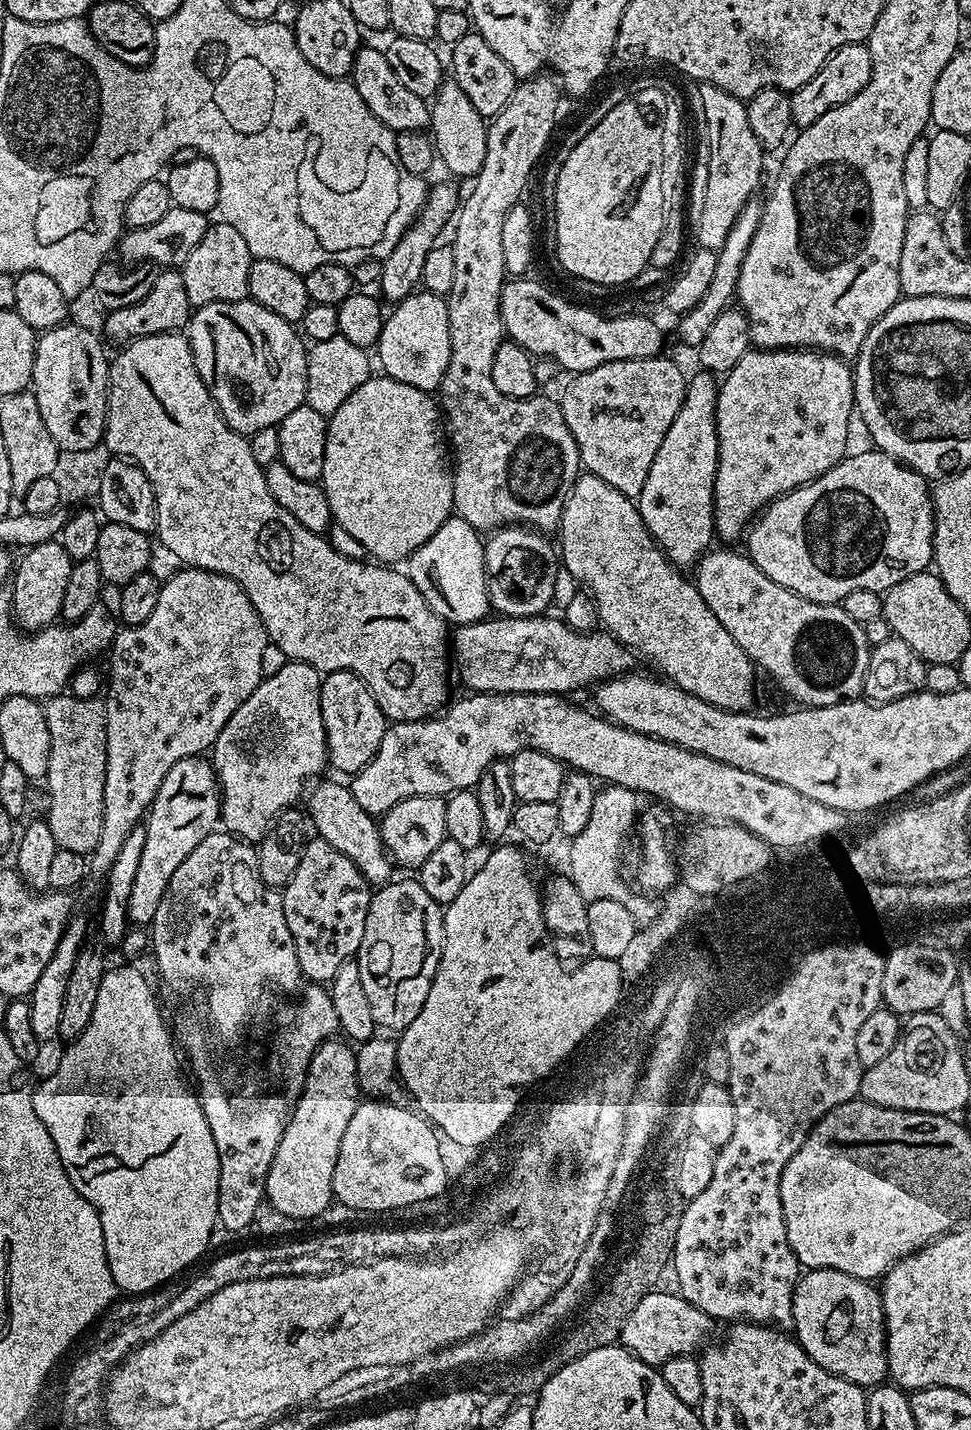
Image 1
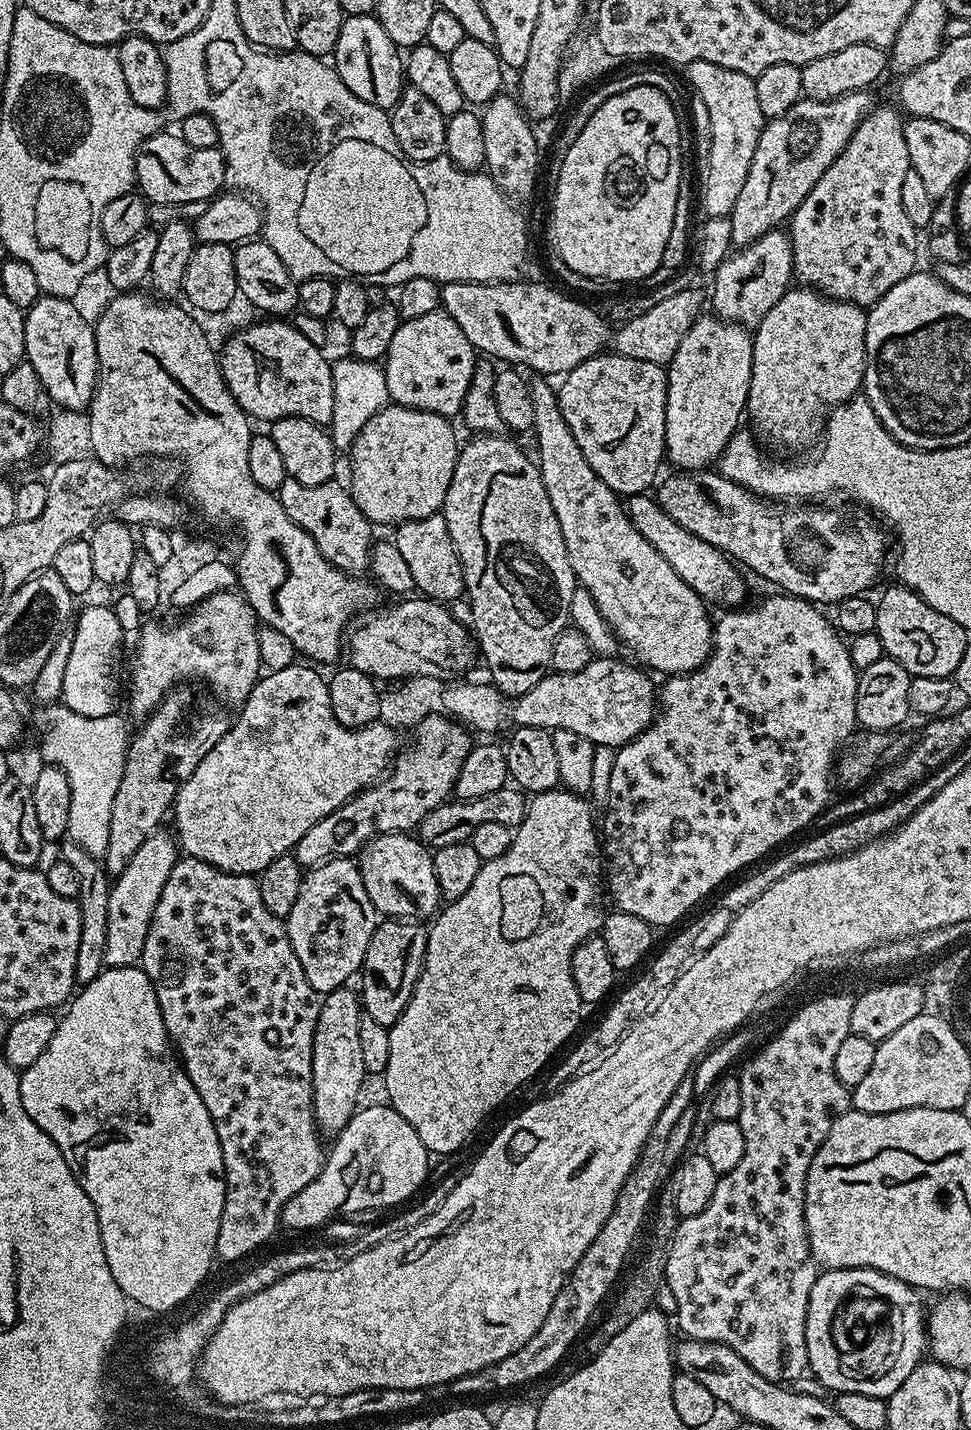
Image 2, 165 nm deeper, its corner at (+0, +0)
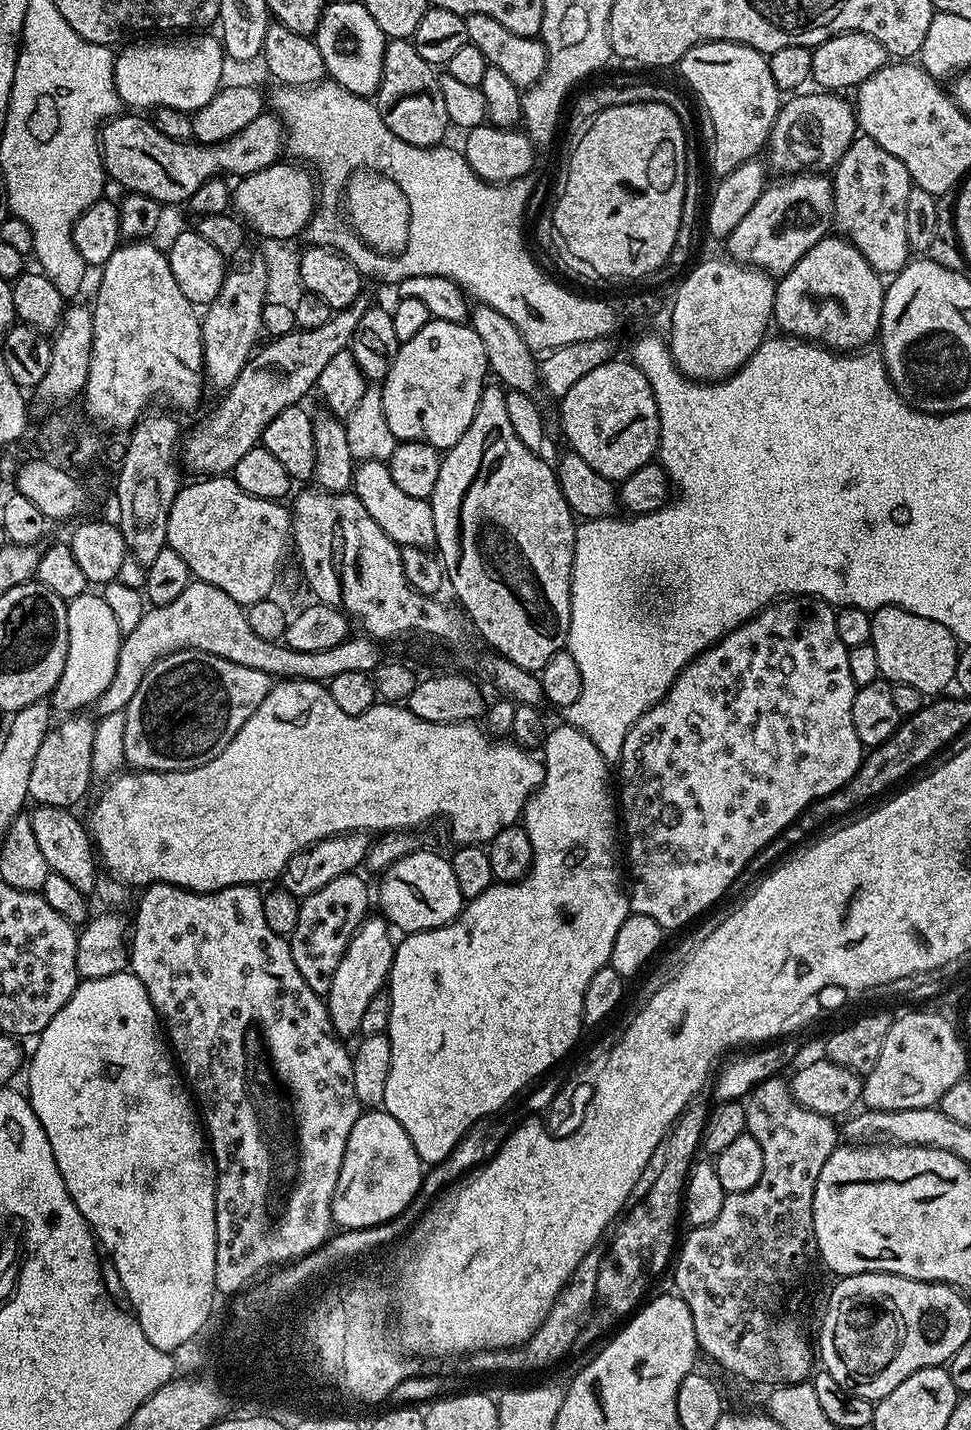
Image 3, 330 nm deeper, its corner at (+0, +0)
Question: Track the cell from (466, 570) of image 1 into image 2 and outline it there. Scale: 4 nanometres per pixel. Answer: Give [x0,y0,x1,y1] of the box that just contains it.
[394,514,464,602]

